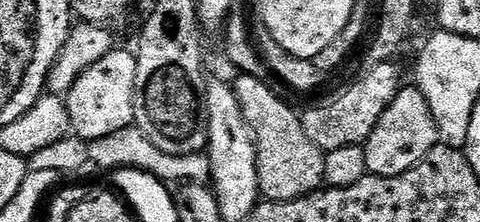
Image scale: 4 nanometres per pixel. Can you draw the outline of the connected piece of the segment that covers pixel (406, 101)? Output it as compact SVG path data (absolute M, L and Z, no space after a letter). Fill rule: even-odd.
M404 86L394 98L394 102L390 102L390 106L382 114L378 126L374 126L370 138L364 141L362 147L366 154L366 166L371 175L397 176L406 170L410 170L418 162L422 162L422 158L426 158L426 154L430 154L430 150L436 143L438 143L436 120L432 117L432 111L426 102L426 98L420 93L419 87L408 88L408 86Z

